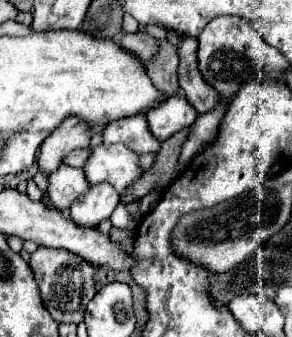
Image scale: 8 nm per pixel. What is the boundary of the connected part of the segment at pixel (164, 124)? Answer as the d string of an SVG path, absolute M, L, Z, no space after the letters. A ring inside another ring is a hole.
M172 95L148 111L148 123L160 141L190 127L198 119L196 109L182 95Z

